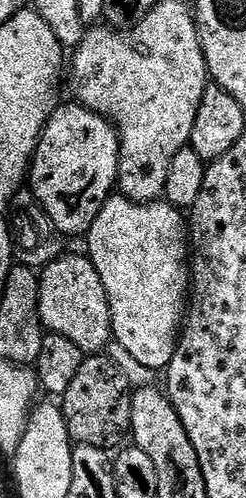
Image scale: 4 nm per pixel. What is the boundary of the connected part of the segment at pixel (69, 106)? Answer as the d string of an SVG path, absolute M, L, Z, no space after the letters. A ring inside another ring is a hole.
M77 101L69 102L63 107L55 106L49 112L28 164L28 183L30 179L35 201L62 231L73 229L74 210L82 194L94 182L102 183L109 175L117 172L120 158L118 132L110 120L102 118Z

